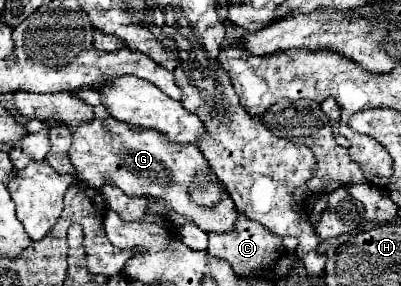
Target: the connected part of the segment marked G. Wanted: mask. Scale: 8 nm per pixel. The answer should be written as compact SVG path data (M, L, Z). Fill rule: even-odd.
M82 88L76 92L80 100L84 100L94 110L94 120L90 124L82 124L74 130L72 146L70 146L70 162L76 168L78 180L84 180L84 184L92 184L92 188L102 188L104 180L108 184L112 182L118 186L124 194L130 198L154 198L164 202L170 210L182 214L190 222L194 222L204 232L228 232L234 228L236 222L236 210L234 202L228 192L224 192L222 202L208 210L202 206L196 206L190 196L188 188L192 184L192 176L202 170L208 176L208 182L218 182L212 168L204 160L202 152L196 146L178 146L166 140L166 136L158 132L144 132L144 130L132 130L128 124L112 118L108 108L102 104L100 94L94 92L94 88Z

